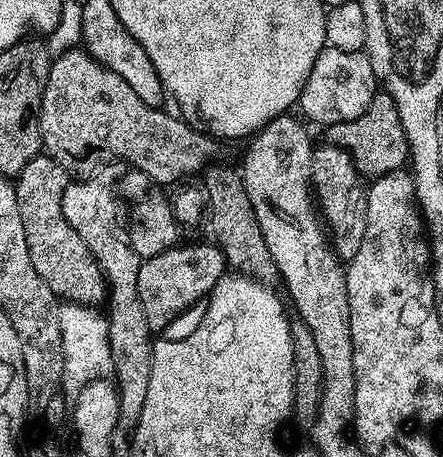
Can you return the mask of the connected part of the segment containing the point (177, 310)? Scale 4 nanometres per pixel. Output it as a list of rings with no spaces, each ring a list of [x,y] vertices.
[[[196,242],[193,246],[177,244],[158,256],[141,261],[138,272],[138,300],[142,300],[142,312],[146,312],[148,327],[153,332],[164,332],[179,314],[184,314],[196,301],[211,294],[219,278],[226,273],[224,254],[220,247],[208,242]]]

